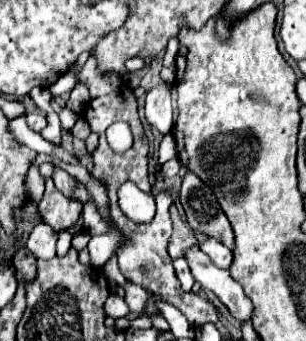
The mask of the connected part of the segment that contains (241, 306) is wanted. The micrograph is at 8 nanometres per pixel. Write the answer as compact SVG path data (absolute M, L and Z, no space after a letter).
M198 245L186 249L186 261L192 269L194 279L202 285L202 289L212 291L238 321L250 321L254 305L250 305L250 299L246 297L242 285L238 285L226 269L216 267Z

